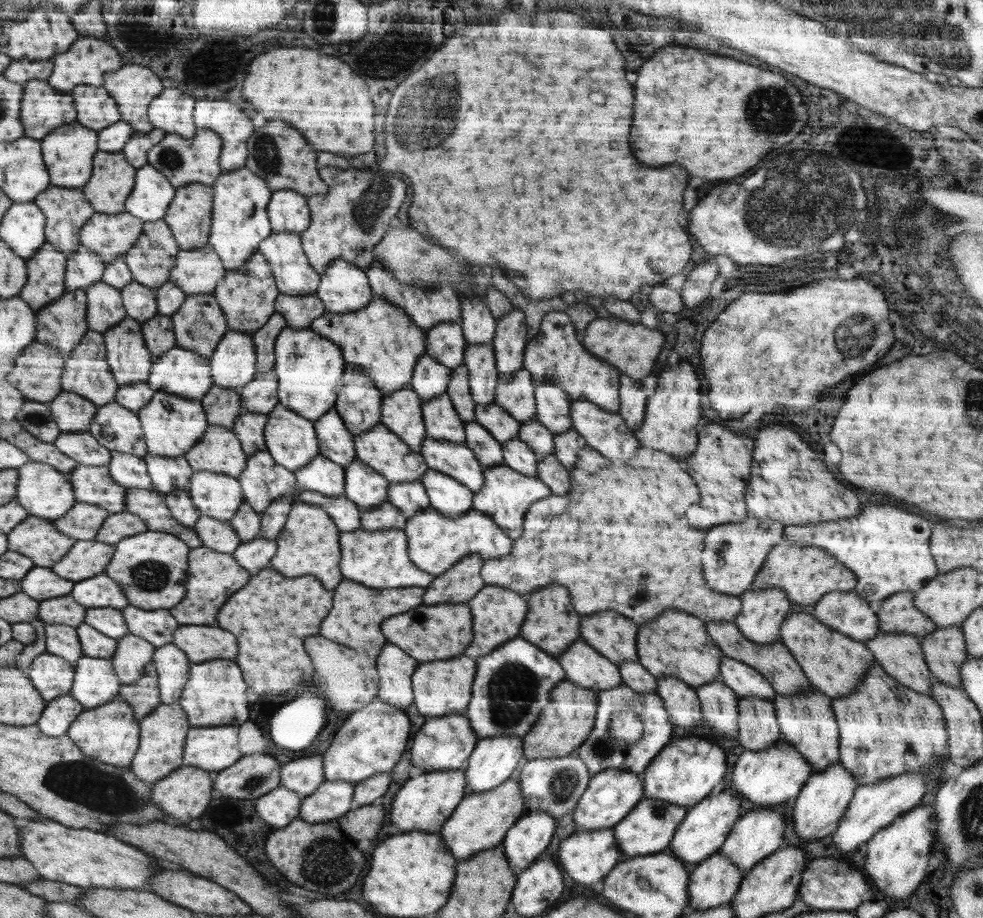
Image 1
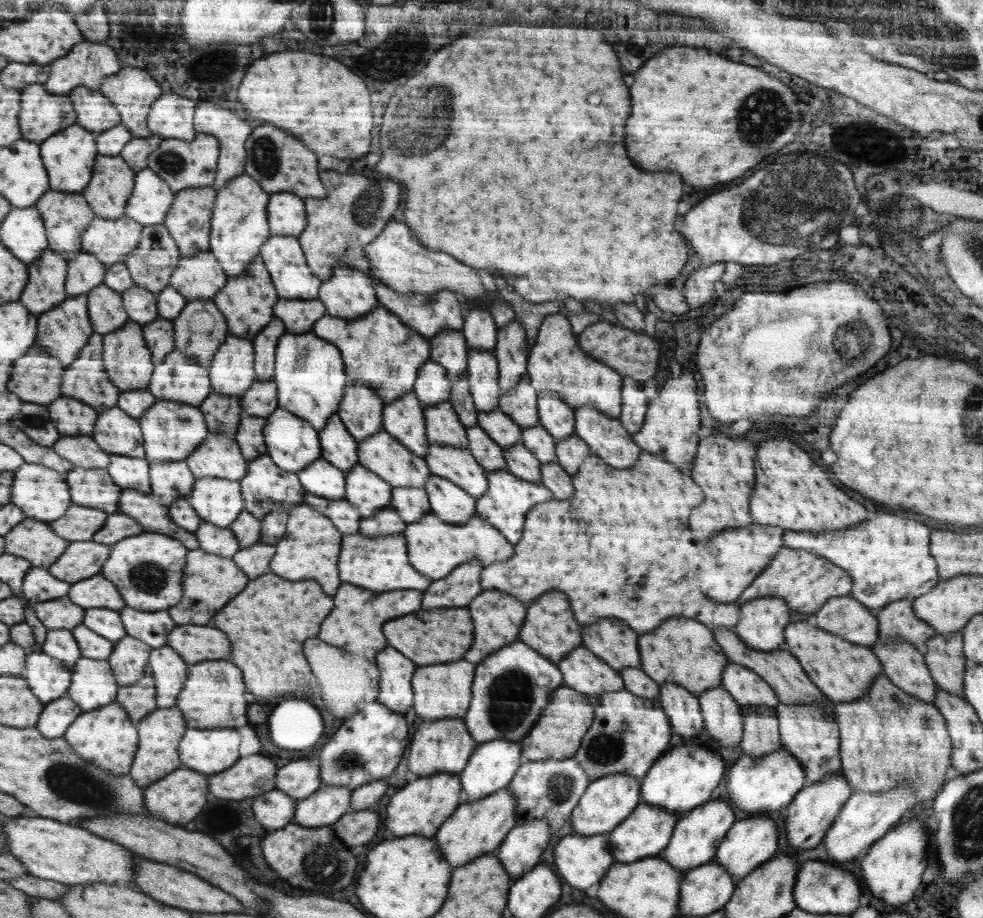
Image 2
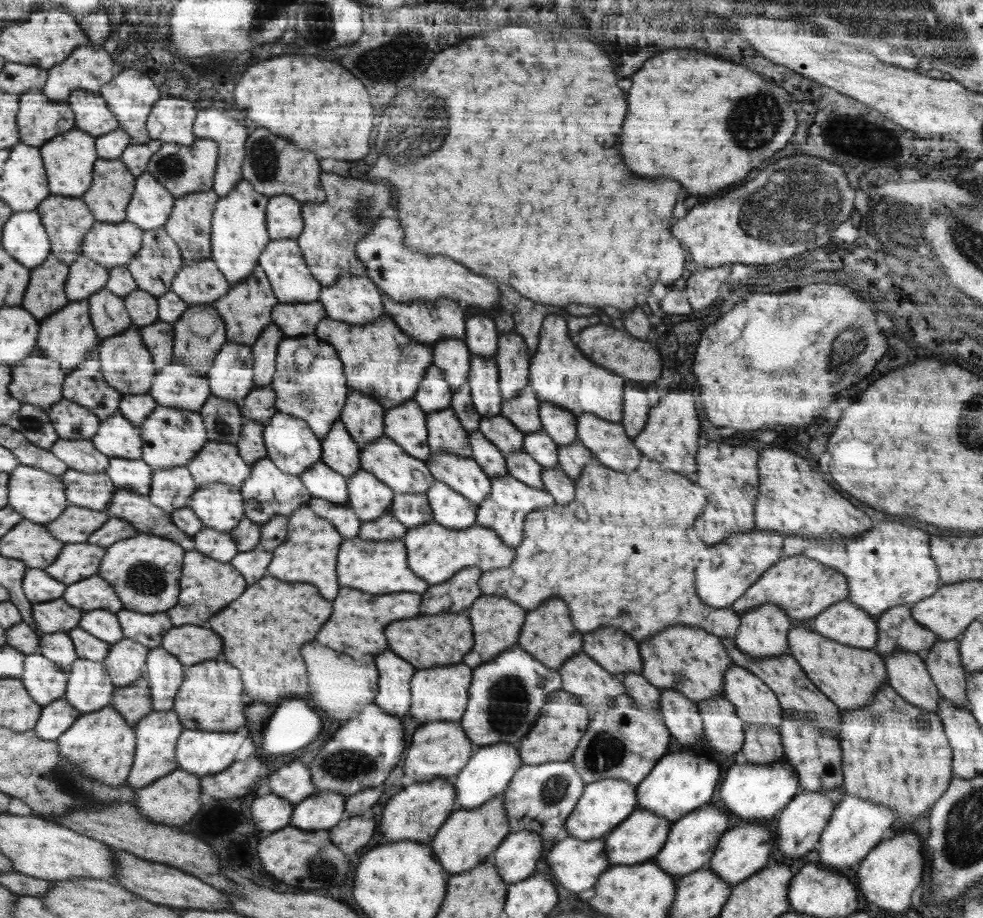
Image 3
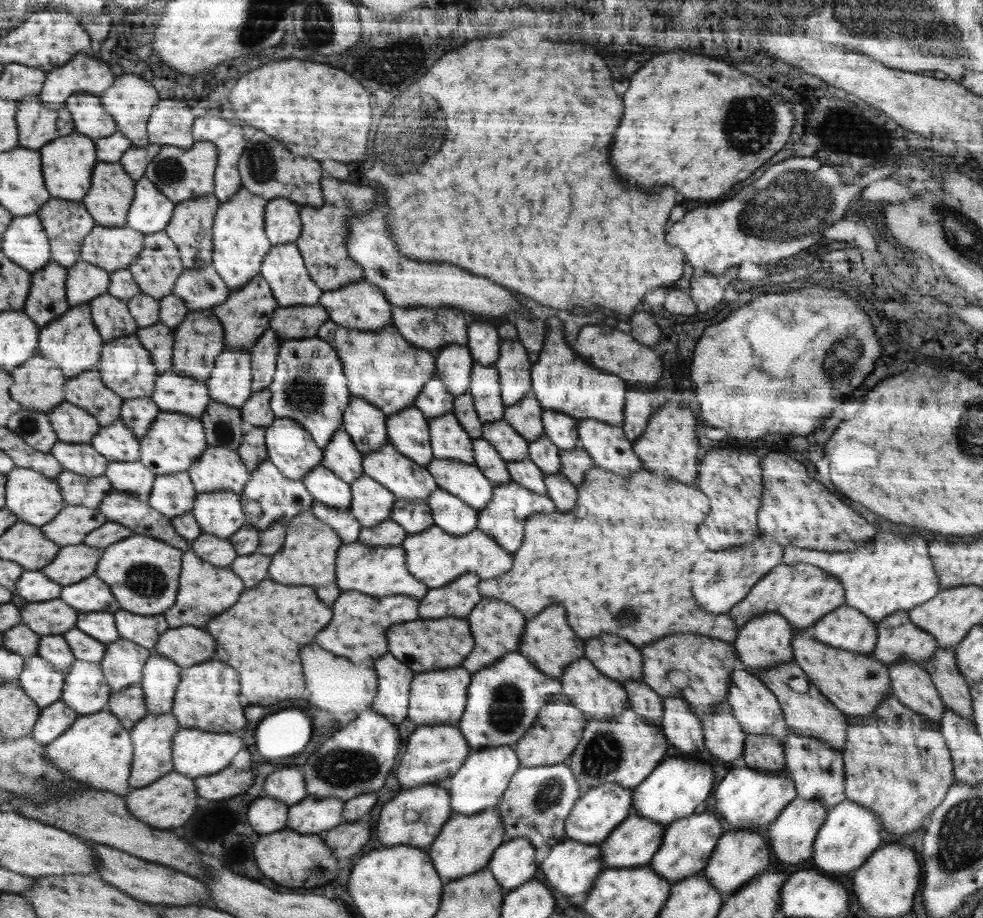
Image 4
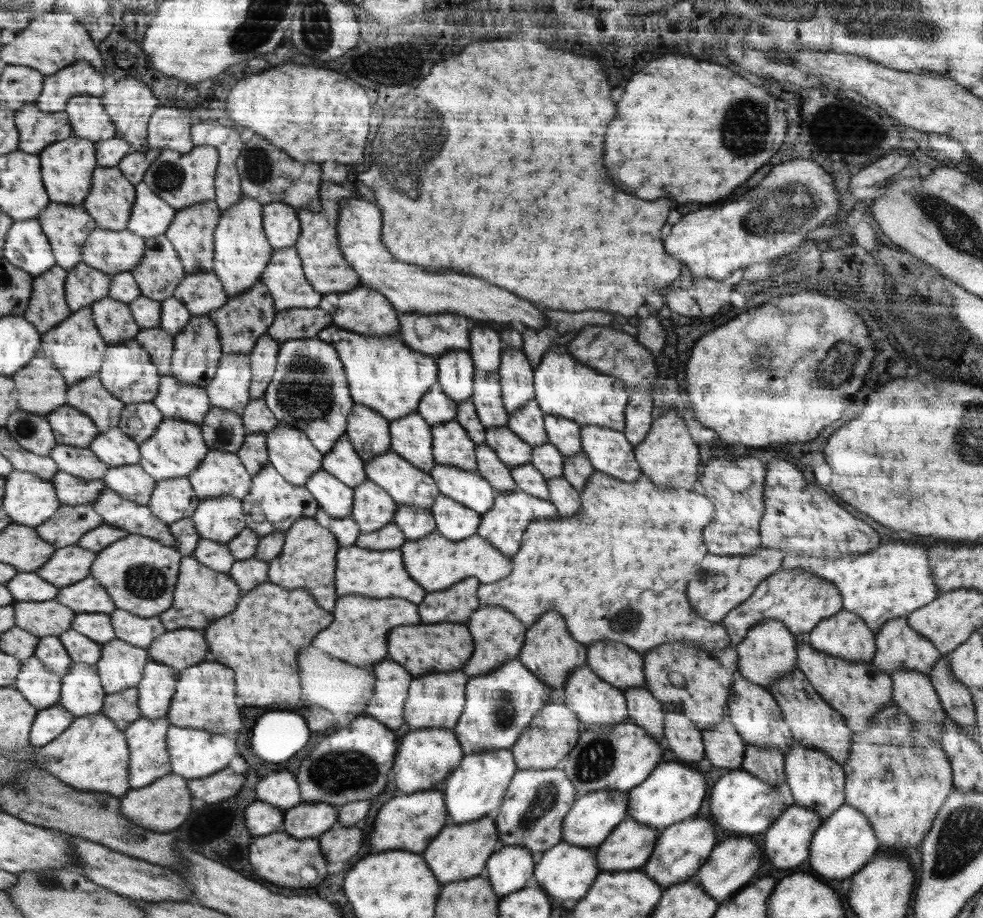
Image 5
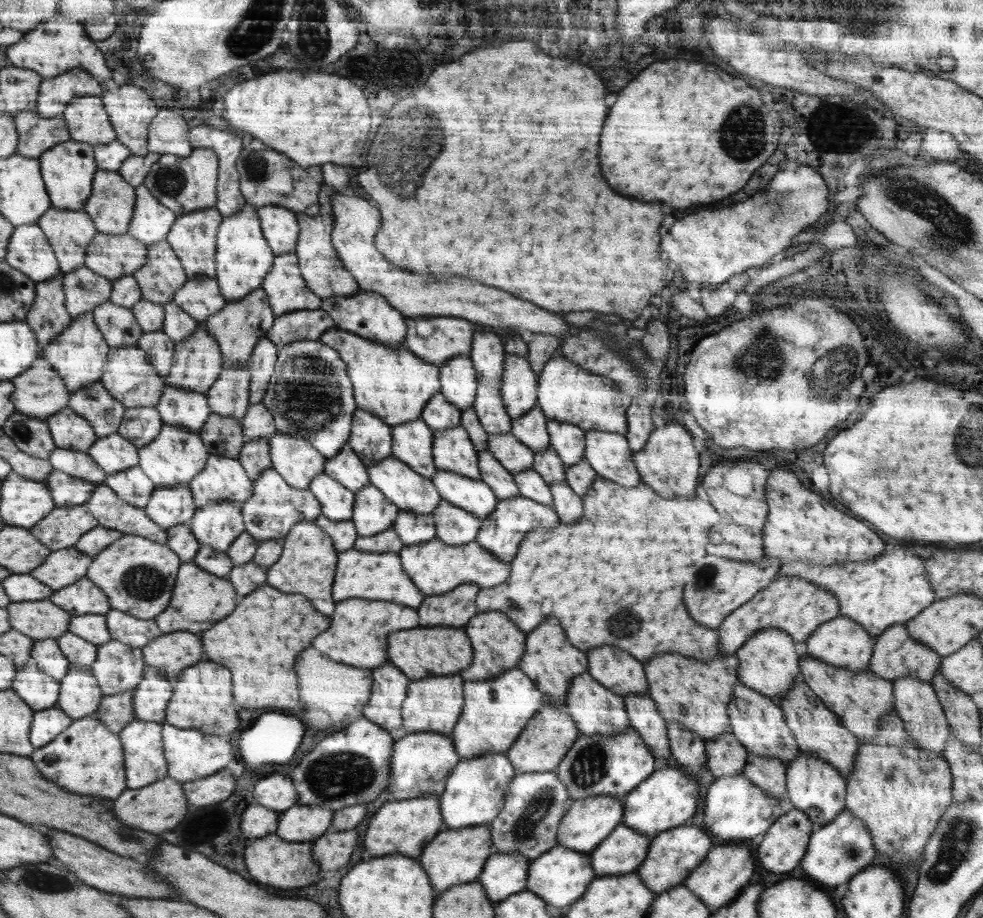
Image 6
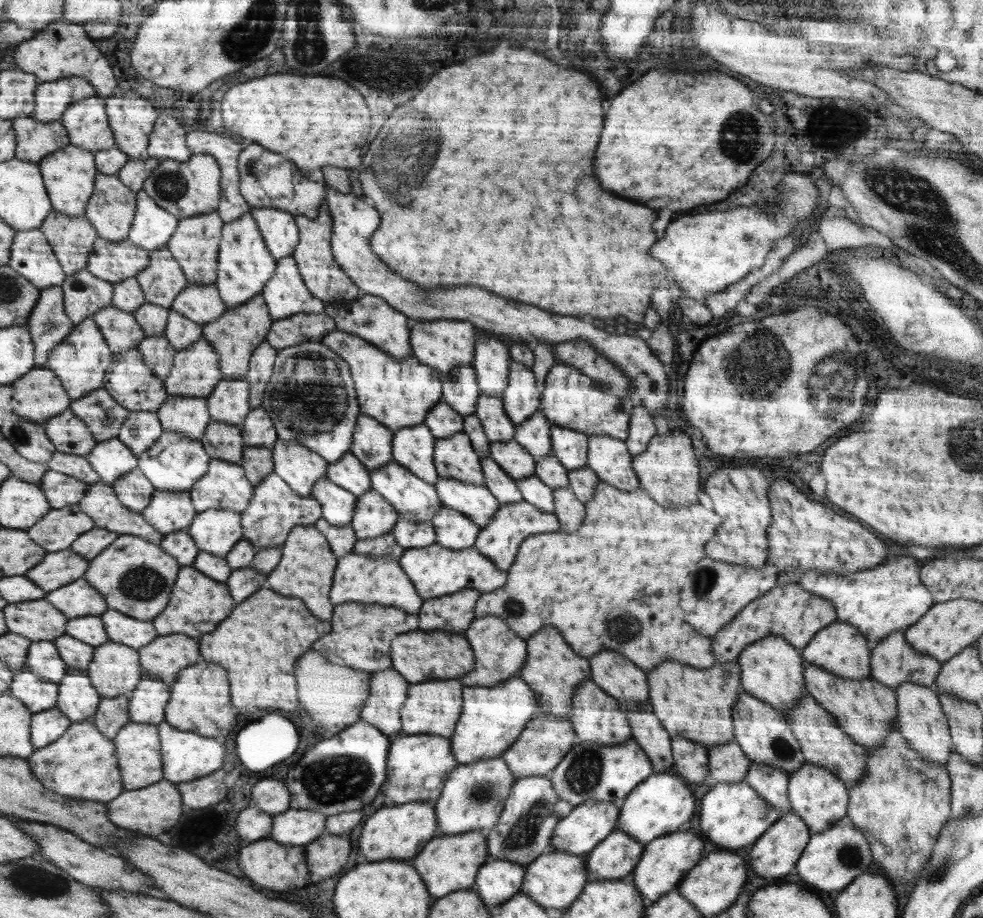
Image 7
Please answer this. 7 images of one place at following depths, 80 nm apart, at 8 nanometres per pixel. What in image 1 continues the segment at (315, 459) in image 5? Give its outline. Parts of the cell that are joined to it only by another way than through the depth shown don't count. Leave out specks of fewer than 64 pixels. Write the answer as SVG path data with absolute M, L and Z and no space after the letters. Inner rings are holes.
M279 403L267 414L267 423L264 427L264 438L266 450L270 452L277 463L287 467L288 470L295 471L306 466L319 455L319 437L315 430L315 423L303 415L296 414L295 411Z

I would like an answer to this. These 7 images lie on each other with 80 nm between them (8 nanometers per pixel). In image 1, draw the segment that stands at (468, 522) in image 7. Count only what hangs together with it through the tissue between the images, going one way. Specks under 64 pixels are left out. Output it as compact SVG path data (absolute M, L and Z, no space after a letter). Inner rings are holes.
M429 468L421 483L426 489L429 506L447 517L457 517L473 508L473 492L459 480Z

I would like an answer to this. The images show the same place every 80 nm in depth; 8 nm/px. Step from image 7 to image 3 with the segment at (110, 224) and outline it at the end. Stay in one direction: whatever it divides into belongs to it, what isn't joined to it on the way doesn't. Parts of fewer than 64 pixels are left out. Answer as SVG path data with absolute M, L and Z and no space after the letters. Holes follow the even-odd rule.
M100 159L96 163L96 182L83 202L99 222L126 221L126 208L135 190L136 176L122 159Z

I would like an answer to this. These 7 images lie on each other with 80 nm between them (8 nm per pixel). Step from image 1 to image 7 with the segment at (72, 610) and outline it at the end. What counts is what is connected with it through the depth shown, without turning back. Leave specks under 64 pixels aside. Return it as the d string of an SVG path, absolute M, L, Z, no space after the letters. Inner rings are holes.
M45 598L34 602L10 603L3 613L10 632L24 635L32 643L54 641L66 634L68 618Z

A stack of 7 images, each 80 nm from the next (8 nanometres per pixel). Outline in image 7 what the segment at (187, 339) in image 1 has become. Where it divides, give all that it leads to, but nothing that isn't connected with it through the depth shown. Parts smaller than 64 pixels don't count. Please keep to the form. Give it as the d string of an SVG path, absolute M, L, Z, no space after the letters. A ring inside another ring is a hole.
M204 338L175 353L170 374L163 380L169 395L208 398L222 380L219 354Z

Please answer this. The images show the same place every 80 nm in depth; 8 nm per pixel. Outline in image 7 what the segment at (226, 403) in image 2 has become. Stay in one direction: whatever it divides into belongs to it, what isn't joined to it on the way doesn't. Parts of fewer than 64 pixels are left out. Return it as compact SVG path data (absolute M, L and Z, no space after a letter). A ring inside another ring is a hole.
M211 421L199 440L212 459L240 462L245 447L241 429L222 421Z

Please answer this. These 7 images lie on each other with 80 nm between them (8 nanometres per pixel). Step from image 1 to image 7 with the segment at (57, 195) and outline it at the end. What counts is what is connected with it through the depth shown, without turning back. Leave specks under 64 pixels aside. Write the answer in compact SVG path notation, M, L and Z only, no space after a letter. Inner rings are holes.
M52 211L39 230L51 243L67 275L86 268L98 232L85 216L64 216Z

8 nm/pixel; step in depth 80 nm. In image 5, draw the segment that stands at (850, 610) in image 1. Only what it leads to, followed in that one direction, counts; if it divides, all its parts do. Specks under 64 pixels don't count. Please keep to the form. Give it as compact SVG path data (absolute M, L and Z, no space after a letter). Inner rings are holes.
M844 609L820 621L809 633L809 645L833 657L868 663L876 652L876 632L856 613Z

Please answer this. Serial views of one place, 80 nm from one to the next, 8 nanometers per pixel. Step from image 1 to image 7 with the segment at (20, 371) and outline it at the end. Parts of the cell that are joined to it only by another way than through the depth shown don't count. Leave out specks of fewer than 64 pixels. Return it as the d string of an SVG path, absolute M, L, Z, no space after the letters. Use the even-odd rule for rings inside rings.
M38 366L32 374L24 374L24 378L12 386L16 386L16 414L32 422L48 421L70 406L58 376L46 366Z

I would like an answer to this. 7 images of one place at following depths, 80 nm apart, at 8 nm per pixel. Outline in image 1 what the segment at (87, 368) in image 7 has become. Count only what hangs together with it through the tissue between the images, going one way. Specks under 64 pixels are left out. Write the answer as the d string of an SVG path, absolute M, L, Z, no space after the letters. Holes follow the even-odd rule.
M71 290L37 312L36 340L56 346L64 358L79 346L90 330L87 323L86 290Z

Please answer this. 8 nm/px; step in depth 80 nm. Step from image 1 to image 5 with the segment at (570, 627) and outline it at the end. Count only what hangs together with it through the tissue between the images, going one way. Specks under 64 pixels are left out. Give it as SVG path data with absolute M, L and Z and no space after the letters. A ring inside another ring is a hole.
M548 612L544 614L544 618L540 618L540 622L536 622L536 626L528 628L528 642L524 642L524 654L519 654L518 659L528 666L528 670L531 670L540 682L561 694L569 676L586 664L587 650L584 644L576 642L568 634L566 624L558 612Z

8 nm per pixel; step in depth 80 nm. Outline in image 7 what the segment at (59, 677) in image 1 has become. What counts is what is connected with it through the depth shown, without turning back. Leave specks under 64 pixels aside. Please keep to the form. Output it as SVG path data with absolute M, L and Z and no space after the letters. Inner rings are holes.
M27 668L13 676L8 692L24 703L32 714L53 709L58 705L59 684L44 680Z

